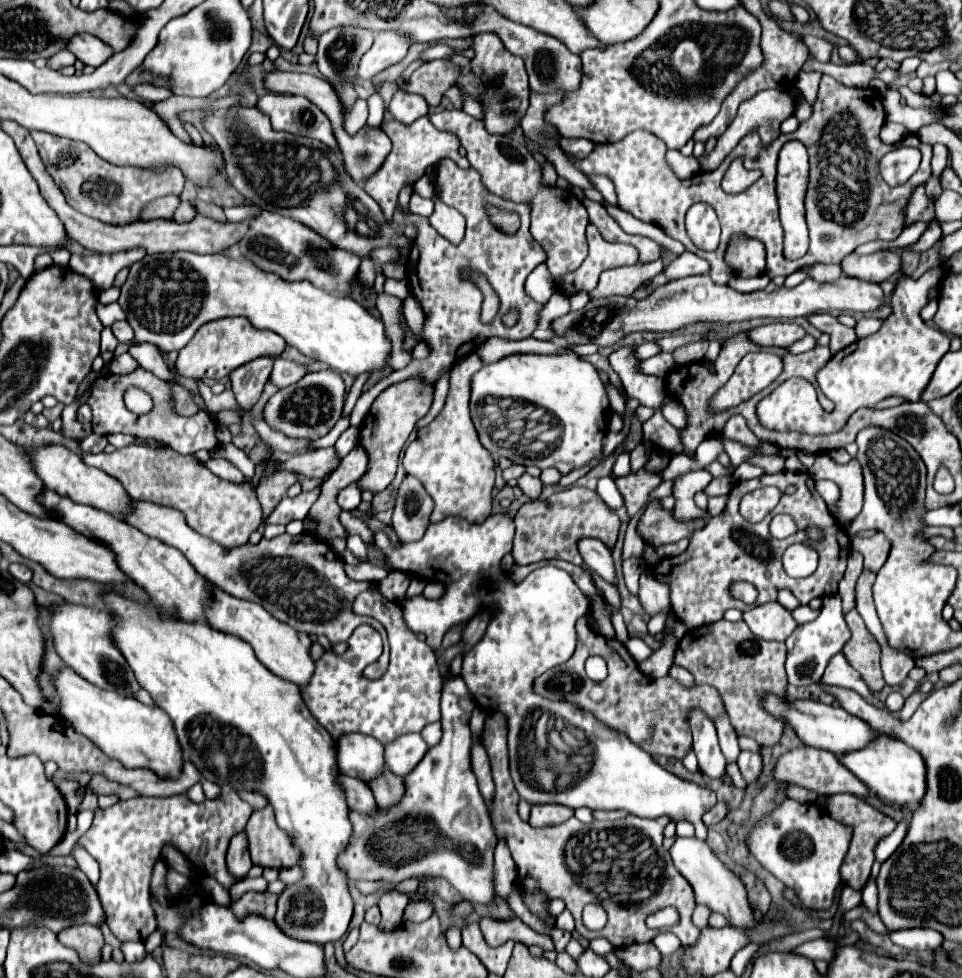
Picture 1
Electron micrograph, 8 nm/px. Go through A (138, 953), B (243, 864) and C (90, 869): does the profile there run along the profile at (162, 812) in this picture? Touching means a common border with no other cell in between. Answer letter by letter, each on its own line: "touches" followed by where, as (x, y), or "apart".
A: touches (132, 941)
B: touches (225, 855)
C: touches (94, 859)

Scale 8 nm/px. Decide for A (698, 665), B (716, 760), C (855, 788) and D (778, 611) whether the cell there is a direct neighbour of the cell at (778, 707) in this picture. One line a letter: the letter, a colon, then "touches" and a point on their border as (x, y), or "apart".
A: touches (769, 711)
B: apart
C: touches (823, 749)
D: apart

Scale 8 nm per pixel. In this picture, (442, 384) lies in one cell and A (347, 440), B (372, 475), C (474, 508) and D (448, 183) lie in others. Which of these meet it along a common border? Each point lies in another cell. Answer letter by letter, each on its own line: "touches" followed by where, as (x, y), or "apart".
A: apart
B: touches (430, 406)
C: touches (444, 402)
D: touches (441, 373)

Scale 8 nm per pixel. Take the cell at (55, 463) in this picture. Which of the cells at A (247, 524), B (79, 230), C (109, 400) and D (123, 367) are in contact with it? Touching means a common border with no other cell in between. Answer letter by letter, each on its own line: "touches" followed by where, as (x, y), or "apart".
A: touches (108, 475)
B: apart
C: apart
D: apart

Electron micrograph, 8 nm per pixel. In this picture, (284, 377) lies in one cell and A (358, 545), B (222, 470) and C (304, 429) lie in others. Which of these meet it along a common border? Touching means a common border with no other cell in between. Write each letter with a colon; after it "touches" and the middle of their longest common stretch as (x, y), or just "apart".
A: apart
B: apart
C: touches (295, 382)

